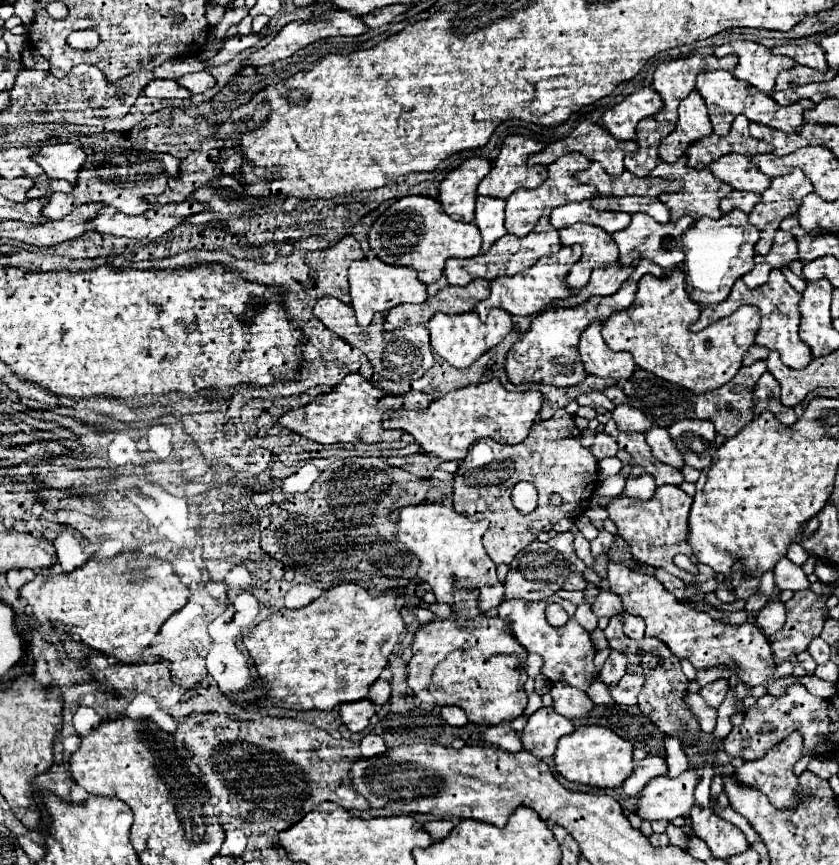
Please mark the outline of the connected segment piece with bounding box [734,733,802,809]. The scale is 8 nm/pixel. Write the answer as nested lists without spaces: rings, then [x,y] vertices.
[[[792,733],[790,737],[786,737],[782,743],[774,745],[762,759],[758,761],[748,761],[744,763],[742,767],[734,769],[734,775],[736,779],[742,783],[742,785],[748,785],[748,787],[756,787],[760,789],[772,805],[776,805],[778,809],[788,809],[796,803],[796,791],[798,791],[798,777],[794,775],[794,765],[796,761],[800,759],[800,753],[802,753],[802,737],[800,733]]]

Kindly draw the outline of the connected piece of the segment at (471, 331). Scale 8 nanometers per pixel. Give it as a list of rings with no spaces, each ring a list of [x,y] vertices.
[[[492,309],[486,323],[482,323],[480,317],[474,311],[472,313],[462,313],[462,315],[436,313],[426,323],[426,327],[430,331],[430,341],[432,341],[434,351],[442,359],[446,359],[450,365],[454,365],[456,369],[466,369],[480,355],[484,355],[486,351],[496,347],[512,331],[512,317],[510,317],[510,313],[504,313],[504,309]]]

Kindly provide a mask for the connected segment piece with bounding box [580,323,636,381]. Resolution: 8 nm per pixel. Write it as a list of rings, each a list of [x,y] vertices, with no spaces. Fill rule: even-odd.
[[[592,323],[584,331],[580,339],[580,355],[586,371],[596,377],[612,377],[620,381],[632,377],[636,369],[636,363],[632,361],[630,353],[616,353],[604,343],[600,335],[600,323]],[[612,373],[620,373],[620,375],[612,375]]]

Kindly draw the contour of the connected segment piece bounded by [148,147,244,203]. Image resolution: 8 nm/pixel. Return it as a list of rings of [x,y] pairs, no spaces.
[[[238,147],[232,149],[220,149],[218,153],[206,151],[206,153],[190,153],[184,161],[184,169],[180,173],[180,179],[172,179],[168,183],[168,189],[156,197],[148,199],[150,203],[180,203],[186,201],[196,189],[204,187],[208,181],[222,177],[222,175],[236,175],[240,173],[244,159],[240,155]]]

